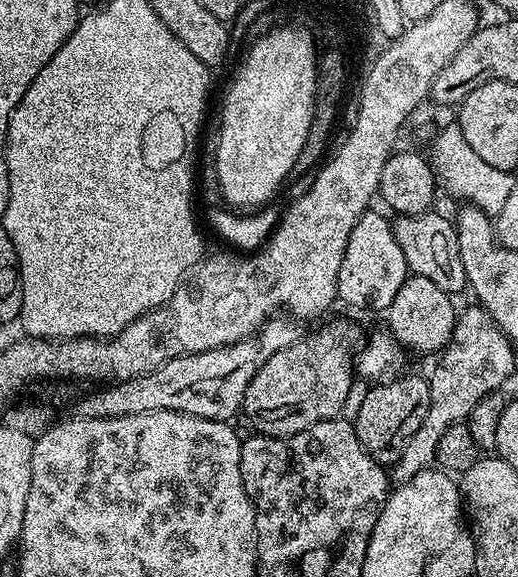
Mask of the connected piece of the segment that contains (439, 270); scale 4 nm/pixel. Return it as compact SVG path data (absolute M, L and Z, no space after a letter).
M430 210L422 216L397 216L392 221L395 242L399 242L399 250L403 250L403 258L407 262L410 273L423 278L431 278L435 286L450 294L457 294L466 287L463 262L459 258L457 230L452 219L440 216L437 210Z

